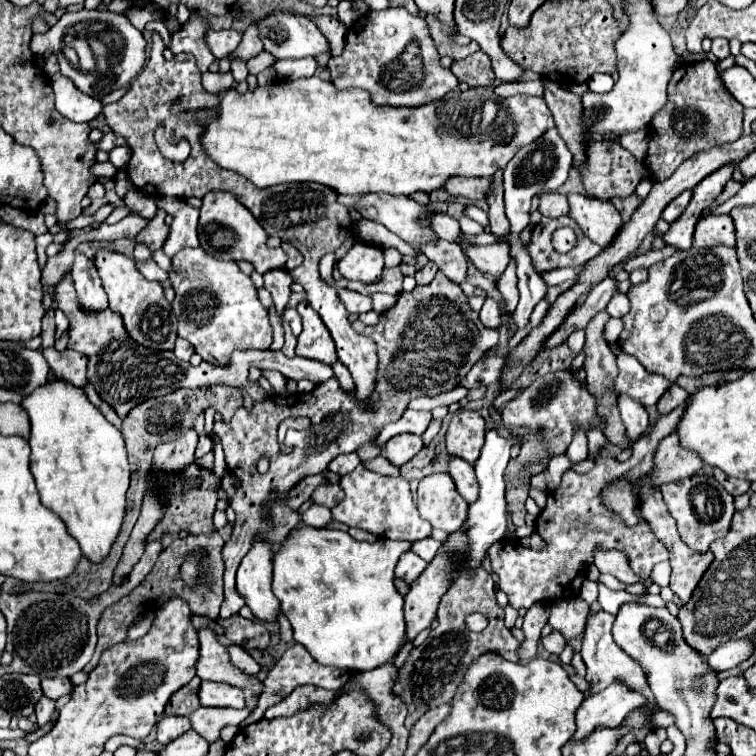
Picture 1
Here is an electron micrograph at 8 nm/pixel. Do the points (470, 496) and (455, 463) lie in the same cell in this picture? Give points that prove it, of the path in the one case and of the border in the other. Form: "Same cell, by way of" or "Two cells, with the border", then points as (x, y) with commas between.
Same cell, by way of (468, 493)

